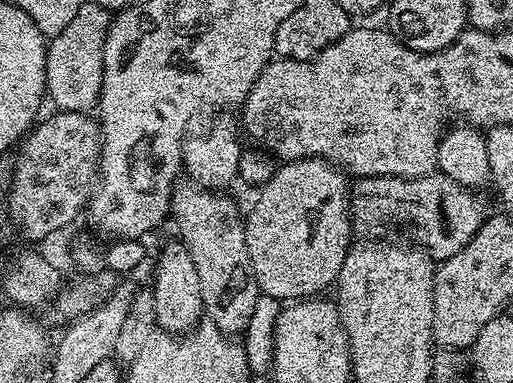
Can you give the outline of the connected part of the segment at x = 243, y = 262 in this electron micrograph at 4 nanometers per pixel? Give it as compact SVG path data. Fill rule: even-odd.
M197 185L175 186L170 196L170 215L178 222L181 242L185 243L200 277L200 297L204 315L225 335L238 337L251 320L252 309L260 294L252 273L252 257L248 257L246 228L238 207L226 193Z

